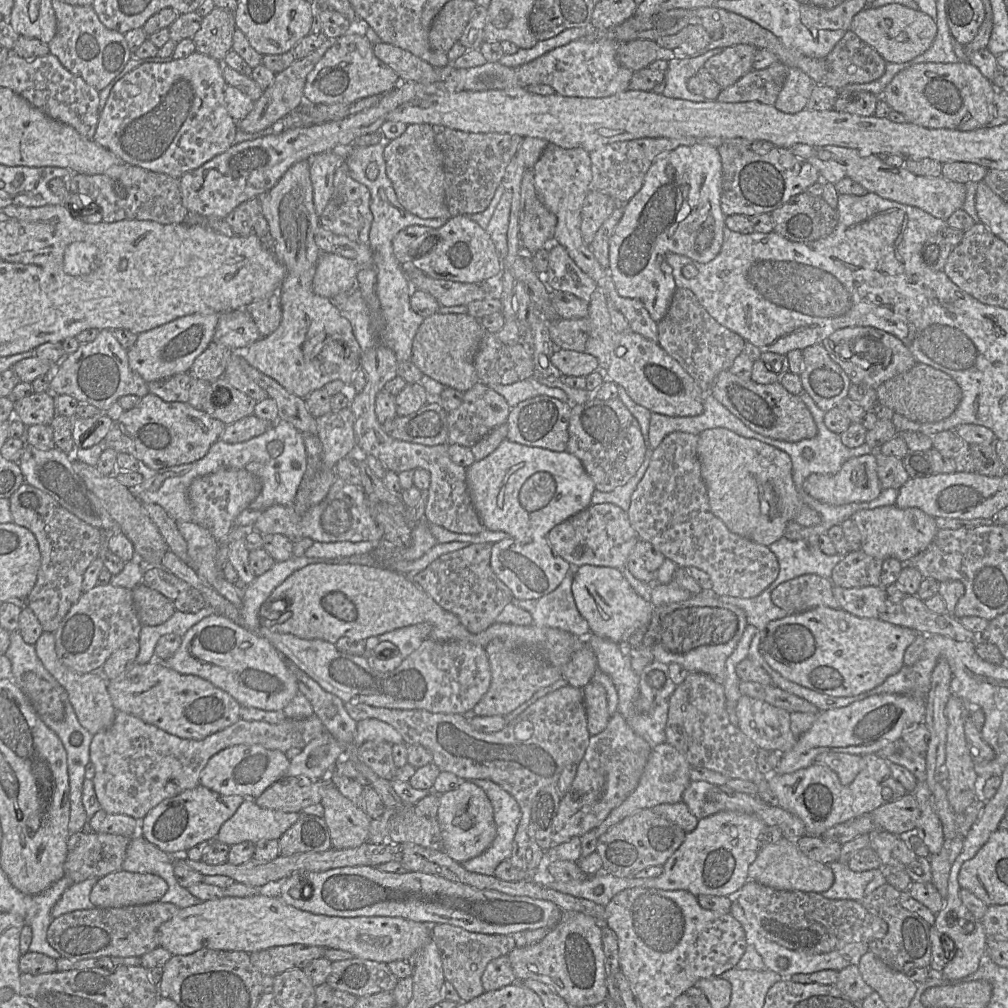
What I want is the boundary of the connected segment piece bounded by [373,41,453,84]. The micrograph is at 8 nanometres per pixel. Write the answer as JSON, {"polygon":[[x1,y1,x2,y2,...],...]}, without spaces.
{"polygon":[[383,41,373,45,373,51,379,60,398,74,401,81,431,84,443,81,453,70,450,63,444,68,434,67,411,52]]}

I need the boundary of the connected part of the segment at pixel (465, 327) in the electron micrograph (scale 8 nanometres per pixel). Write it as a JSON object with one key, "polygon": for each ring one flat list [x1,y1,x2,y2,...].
{"polygon":[[438,312,420,325,413,339,411,361,423,374,464,393,479,382,474,358,485,331,480,321,468,314]]}

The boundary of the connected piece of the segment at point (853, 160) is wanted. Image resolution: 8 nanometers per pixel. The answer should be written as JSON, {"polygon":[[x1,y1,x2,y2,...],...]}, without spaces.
{"polygon":[[839,146,815,148,813,155,807,159,820,173,820,179,826,183,836,184,843,178,850,178,863,186,868,192,901,204,914,206,928,214,946,221,956,210,962,209,966,186,940,177,917,176,902,167,890,166,881,161,877,155,862,155,857,150]]}

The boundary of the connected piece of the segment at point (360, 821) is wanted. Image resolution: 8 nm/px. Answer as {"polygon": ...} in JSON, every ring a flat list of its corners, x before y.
{"polygon":[[330,780,322,789,321,804,333,848,355,848,368,841,372,819,343,796]]}

